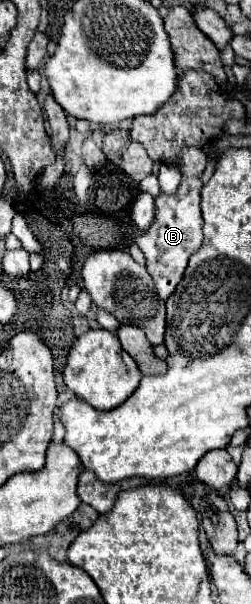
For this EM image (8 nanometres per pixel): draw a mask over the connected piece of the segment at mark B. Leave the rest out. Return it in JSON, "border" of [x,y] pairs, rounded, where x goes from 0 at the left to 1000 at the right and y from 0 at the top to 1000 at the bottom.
{"border":[[[733,243],[717,250],[717,286],[725,300],[709,306],[701,320],[637,320],[614,329],[622,339],[622,356],[614,369],[598,373],[590,382],[542,389],[542,406],[582,425],[582,445],[614,462],[622,482],[645,495],[669,495],[677,485],[693,485],[709,465],[733,455],[733,445],[749,439],[757,422],[789,406],[805,402],[805,353],[797,353],[797,310],[805,310],[805,283],[829,270],[829,257],[805,247],[757,247]]]}

